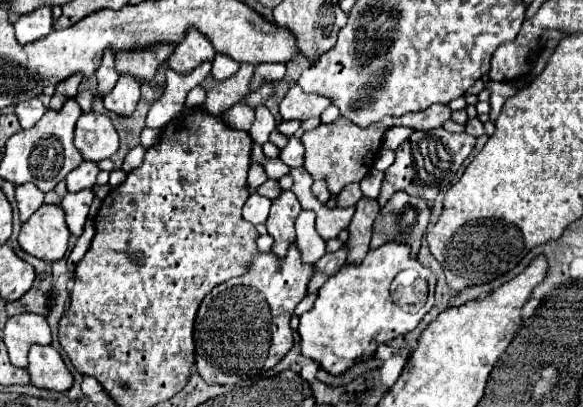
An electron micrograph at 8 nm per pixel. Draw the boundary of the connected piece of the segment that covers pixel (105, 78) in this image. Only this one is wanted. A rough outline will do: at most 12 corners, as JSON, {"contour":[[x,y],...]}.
{"contour":[[106,49],[96,71],[98,95],[116,83],[114,53]]}

